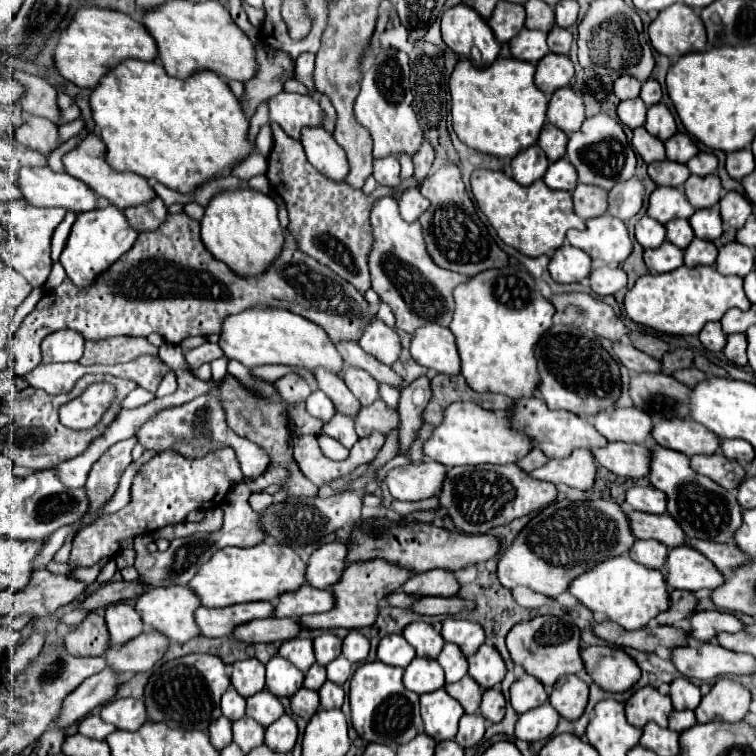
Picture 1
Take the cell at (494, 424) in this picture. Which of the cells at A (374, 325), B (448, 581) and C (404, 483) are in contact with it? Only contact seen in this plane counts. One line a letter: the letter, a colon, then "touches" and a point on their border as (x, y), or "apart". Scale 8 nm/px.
A: apart
B: apart
C: touches (436, 461)

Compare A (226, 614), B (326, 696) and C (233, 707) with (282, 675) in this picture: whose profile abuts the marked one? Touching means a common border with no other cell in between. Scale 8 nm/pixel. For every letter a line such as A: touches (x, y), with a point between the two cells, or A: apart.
A: apart
B: apart
C: apart

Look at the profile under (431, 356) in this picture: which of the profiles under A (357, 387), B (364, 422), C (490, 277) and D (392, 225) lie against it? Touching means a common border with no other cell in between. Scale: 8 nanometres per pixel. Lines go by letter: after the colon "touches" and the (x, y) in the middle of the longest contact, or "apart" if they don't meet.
A: apart
B: apart
C: touches (457, 348)
D: touches (428, 324)

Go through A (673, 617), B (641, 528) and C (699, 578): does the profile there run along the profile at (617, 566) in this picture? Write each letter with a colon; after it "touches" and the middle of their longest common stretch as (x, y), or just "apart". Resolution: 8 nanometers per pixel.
A: touches (666, 609)
B: apart
C: touches (666, 584)

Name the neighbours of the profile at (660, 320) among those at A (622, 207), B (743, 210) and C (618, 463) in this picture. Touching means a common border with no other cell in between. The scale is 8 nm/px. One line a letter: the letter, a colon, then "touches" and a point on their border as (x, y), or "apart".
A: apart
B: apart
C: apart

